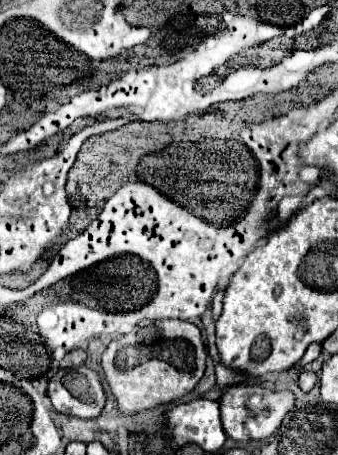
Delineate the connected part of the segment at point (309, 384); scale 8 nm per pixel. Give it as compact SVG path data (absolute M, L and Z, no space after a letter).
M303 370L301 372L301 376L299 376L299 388L303 392L309 392L315 386L315 382L317 382L317 374L315 372L311 372L311 370Z

